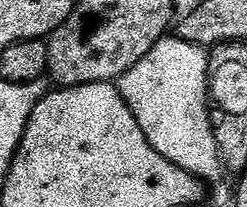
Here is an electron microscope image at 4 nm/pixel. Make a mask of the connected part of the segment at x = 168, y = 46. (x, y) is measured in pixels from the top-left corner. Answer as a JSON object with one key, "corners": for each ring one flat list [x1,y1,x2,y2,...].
{"corners":[[176,35,162,37,155,47,151,47,151,51,147,51,147,55,143,55,143,59,139,59,139,63,135,63,135,67,119,78,119,88,147,143,151,143,163,159,175,163,205,183,223,177,221,158,217,155,217,144,211,132,211,105,208,100,201,101,201,93,205,95,209,92,209,58,199,45,185,44]]}

